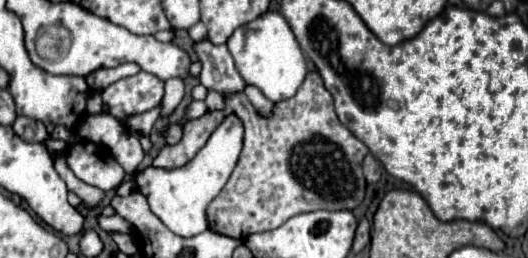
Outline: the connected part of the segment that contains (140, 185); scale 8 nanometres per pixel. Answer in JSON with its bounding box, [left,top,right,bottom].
[137,116,243,238]

